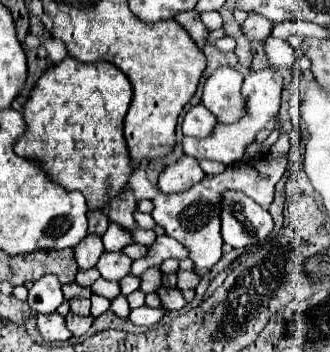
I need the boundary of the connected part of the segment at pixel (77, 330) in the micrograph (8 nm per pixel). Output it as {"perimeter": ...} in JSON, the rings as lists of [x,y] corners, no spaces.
{"perimeter":[[[68,312],[66,316],[66,326],[74,336],[82,336],[84,332],[88,332],[92,322],[94,322],[94,316],[78,316],[74,312]]]}

